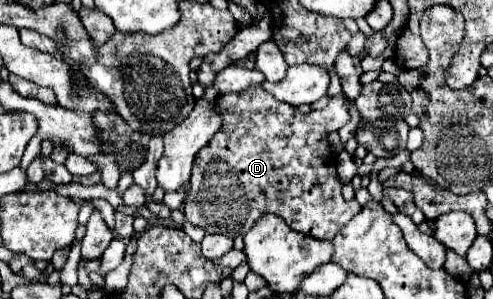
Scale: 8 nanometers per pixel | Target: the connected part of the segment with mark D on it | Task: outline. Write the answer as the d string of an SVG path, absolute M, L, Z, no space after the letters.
M251 86L239 94L223 94L215 100L215 110L221 114L221 128L213 140L227 140L227 160L219 152L219 170L203 174L203 186L193 186L187 192L183 212L187 222L203 228L209 234L225 234L229 238L243 236L253 222L271 212L281 216L293 230L301 234L311 234L317 240L331 240L345 222L361 212L361 204L345 200L341 196L343 182L337 178L331 146L327 142L329 132L339 130L347 120L347 104L343 96L333 96L329 106L323 110L313 110L303 114L298 108L291 108L285 102L277 102L261 86Z

